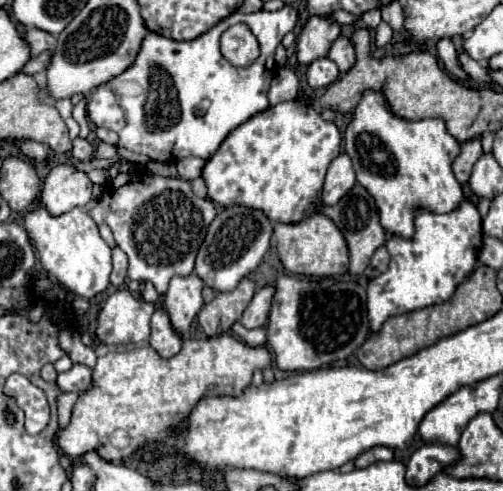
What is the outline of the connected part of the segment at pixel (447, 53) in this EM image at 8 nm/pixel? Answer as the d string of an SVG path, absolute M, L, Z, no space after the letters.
M438 40L436 46L438 46L438 56L444 62L444 68L450 74L454 74L458 80L470 80L470 76L458 64L458 56L456 56L456 50L454 50L452 40Z

